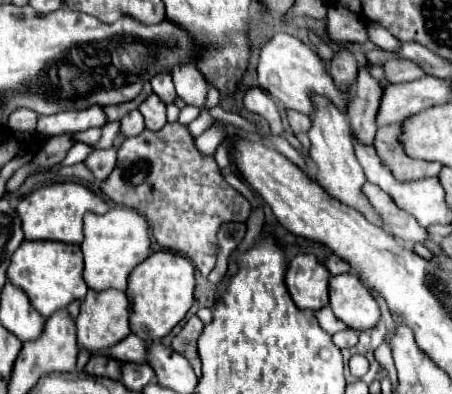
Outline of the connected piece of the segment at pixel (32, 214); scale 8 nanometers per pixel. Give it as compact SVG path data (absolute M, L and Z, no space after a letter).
M60 182L60 184L48 184L26 198L22 198L16 206L22 230L26 240L58 240L66 244L80 244L82 242L82 216L86 210L92 210L96 214L106 214L110 206L92 190L78 182Z

